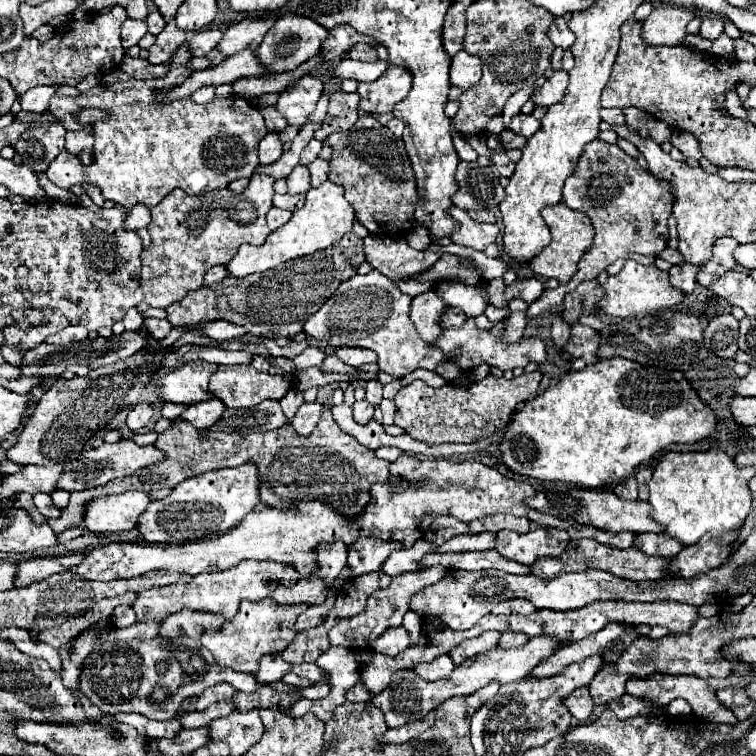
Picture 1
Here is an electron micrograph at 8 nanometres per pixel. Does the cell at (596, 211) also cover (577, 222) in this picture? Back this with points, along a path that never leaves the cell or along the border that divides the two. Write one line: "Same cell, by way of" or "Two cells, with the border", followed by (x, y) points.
Two cells, with the border (562, 202), (571, 209), (585, 213), (591, 220), (595, 232), (593, 246), (585, 253), (585, 256), (582, 256), (582, 260), (579, 262)

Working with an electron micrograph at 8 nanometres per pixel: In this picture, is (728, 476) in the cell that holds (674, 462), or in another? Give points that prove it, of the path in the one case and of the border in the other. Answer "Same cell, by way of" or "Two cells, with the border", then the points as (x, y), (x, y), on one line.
Same cell, by way of (701, 473)

